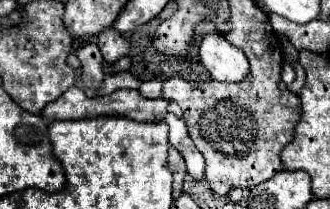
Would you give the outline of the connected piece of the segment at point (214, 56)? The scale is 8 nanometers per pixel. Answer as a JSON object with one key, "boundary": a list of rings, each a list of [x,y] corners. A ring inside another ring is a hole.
{"boundary":[[[211,34],[201,40],[199,58],[205,70],[221,82],[239,82],[249,72],[245,54],[227,42],[221,34]]]}

